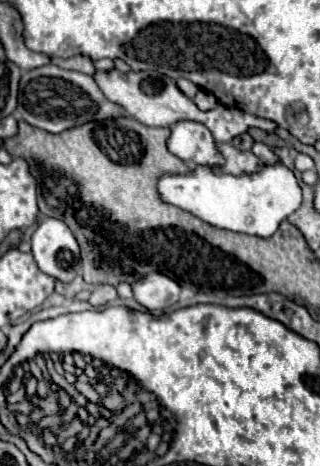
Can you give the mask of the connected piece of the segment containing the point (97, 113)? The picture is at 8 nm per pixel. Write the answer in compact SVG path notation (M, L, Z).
M46 64L42 68L34 68L30 72L22 72L20 80L20 96L18 96L18 108L16 116L30 126L42 128L52 134L60 134L64 130L82 126L92 120L108 120L122 116L122 106L106 100L106 96L98 90L98 84L92 76L82 72L72 72L58 68L56 64Z

